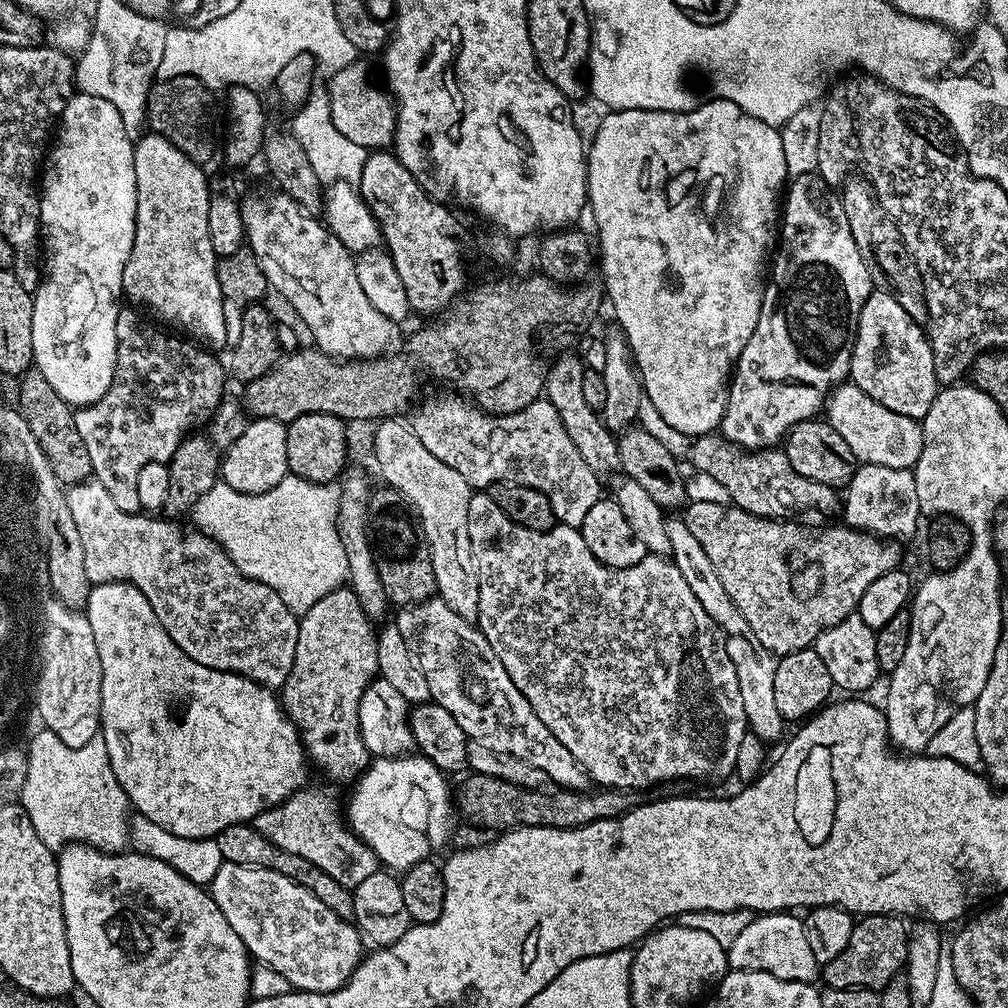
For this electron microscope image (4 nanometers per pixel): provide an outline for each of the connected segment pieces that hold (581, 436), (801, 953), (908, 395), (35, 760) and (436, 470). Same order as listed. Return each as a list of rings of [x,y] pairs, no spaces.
[[[575,351],[559,353],[551,361],[545,373],[544,396],[559,410],[570,440],[574,442],[574,446],[578,448],[579,454],[585,459],[586,464],[594,470],[596,475],[606,476],[612,470],[617,471],[620,467],[617,437],[605,426],[597,409],[590,406],[586,397],[583,396],[582,378],[585,371],[586,366],[579,353]]]
[[[791,911],[757,915],[726,951],[729,969],[738,972],[765,972],[774,974],[774,978],[803,984],[813,983],[822,972],[810,942],[806,942],[803,919]]]
[[[873,290],[858,317],[858,385],[875,402],[921,421],[938,391],[934,354],[921,321],[910,318],[887,290]]]
[[[40,730],[29,744],[28,773],[26,782],[20,786],[18,802],[26,810],[30,822],[34,822],[34,830],[38,830],[38,838],[46,842],[46,846],[59,850],[65,844],[88,844],[101,852],[123,852],[128,844],[128,812],[130,805],[128,795],[118,786],[118,778],[114,778],[114,770],[110,766],[110,754],[106,754],[106,742],[103,735],[97,734],[86,746],[78,746],[73,751],[64,748],[60,741],[51,736],[49,731]]]
[[[385,418],[375,425],[376,437],[372,440],[372,452],[376,455],[376,464],[384,475],[383,483],[396,492],[402,493],[405,501],[414,513],[420,530],[424,534],[424,541],[428,543],[430,558],[434,566],[434,578],[436,579],[436,591],[439,599],[450,606],[462,618],[475,621],[478,610],[478,586],[476,581],[476,564],[472,560],[472,543],[470,542],[470,530],[466,522],[466,510],[470,504],[473,494],[473,487],[458,474],[458,470],[450,470],[446,462],[438,462],[422,442],[412,433],[407,423],[399,424],[401,421],[396,418]]]

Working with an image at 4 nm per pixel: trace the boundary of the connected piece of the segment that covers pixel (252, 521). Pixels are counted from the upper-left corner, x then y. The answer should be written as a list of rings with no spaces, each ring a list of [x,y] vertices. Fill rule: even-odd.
[[[289,474],[262,494],[246,494],[217,482],[198,498],[190,519],[224,547],[243,576],[270,586],[290,611],[303,614],[318,598],[345,587],[348,559],[336,529],[339,509],[340,489],[335,483],[315,484]]]

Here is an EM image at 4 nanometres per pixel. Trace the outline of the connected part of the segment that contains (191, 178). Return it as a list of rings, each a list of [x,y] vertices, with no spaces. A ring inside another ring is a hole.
[[[144,134],[135,141],[134,174],[136,175],[138,206],[136,207],[136,225],[134,226],[134,246],[130,250],[130,258],[126,262],[126,266],[122,270],[122,286],[124,287],[123,295],[126,297],[129,305],[135,306],[140,310],[145,310],[144,308],[152,308],[153,314],[151,313],[151,315],[155,317],[157,321],[165,320],[165,322],[160,321],[165,325],[177,324],[182,331],[189,332],[189,334],[184,334],[191,337],[193,341],[199,342],[201,345],[207,346],[209,349],[220,350],[216,348],[222,347],[224,343],[226,343],[225,345],[229,343],[230,332],[228,336],[228,320],[224,317],[226,301],[222,294],[222,286],[218,286],[218,274],[216,273],[218,257],[214,254],[214,246],[210,243],[210,190],[208,189],[210,176],[209,173],[206,174],[204,171],[205,169],[201,167],[201,165],[195,164],[195,162],[193,162],[185,152],[178,150],[178,146],[174,146],[164,136]]]

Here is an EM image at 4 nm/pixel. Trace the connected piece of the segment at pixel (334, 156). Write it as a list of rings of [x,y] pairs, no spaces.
[[[313,90],[308,93],[308,99],[295,109],[296,117],[292,120],[291,135],[306,150],[306,158],[310,161],[310,166],[314,166],[314,174],[328,186],[337,182],[341,184],[359,185],[362,166],[366,166],[366,158],[369,149],[362,146],[354,146],[350,138],[344,137],[334,126],[332,121],[332,111],[328,105],[327,91]]]

